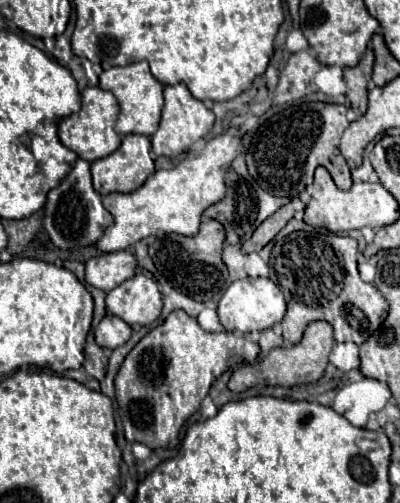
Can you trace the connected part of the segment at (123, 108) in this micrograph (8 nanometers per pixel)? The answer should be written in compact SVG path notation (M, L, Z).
M134 62L128 66L116 66L100 74L100 88L116 96L120 104L120 116L116 120L116 132L126 134L144 134L152 136L160 124L160 114L164 106L164 86L150 74L148 62Z

